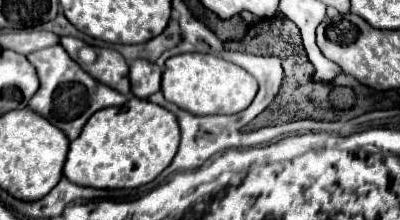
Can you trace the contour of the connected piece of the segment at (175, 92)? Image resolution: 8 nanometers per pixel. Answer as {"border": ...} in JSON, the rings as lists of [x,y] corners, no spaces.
{"border":[[[182,53],[166,61],[162,71],[162,93],[166,101],[178,105],[192,115],[232,115],[244,111],[256,97],[258,81],[242,67],[228,63],[216,55]]]}

